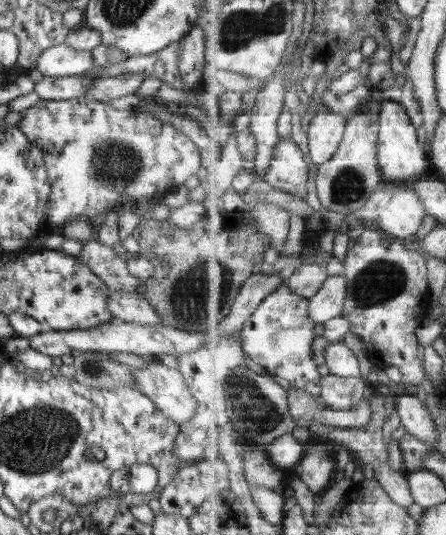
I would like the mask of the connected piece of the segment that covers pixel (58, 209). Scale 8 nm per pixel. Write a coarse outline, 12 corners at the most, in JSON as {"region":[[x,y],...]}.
{"region":[[40,99],[42,150],[56,231],[170,186],[211,153],[148,112]]}

